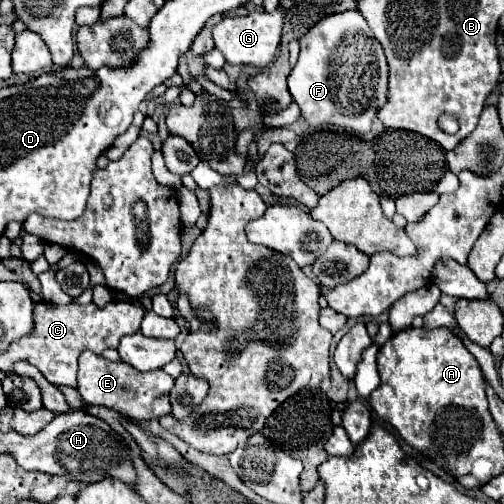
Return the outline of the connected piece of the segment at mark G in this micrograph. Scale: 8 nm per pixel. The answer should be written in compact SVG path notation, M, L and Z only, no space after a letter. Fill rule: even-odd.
M280 8L272 14L268 12L252 12L248 16L242 18L224 18L220 24L214 26L212 36L214 36L214 44L216 48L224 54L228 64L246 64L246 66L256 66L256 68L264 68L268 66L274 56L276 56L276 48L280 44L280 36L282 36L282 12Z

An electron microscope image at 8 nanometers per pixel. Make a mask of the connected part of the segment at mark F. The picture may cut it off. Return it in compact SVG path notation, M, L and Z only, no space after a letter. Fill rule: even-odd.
M346 10L326 16L300 38L300 56L288 76L288 90L294 102L300 106L302 118L310 128L332 124L352 134L370 132L378 110L382 108L382 104L386 104L388 62L382 44L374 38L366 18L358 10Z

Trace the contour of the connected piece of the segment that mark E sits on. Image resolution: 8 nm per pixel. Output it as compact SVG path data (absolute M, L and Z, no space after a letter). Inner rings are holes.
M94 352L80 354L78 394L88 406L106 406L138 422L162 418L172 412L170 398L168 398L172 386L174 386L174 378L168 376L164 370L140 372L128 366L126 362L110 362L104 356L98 356Z

